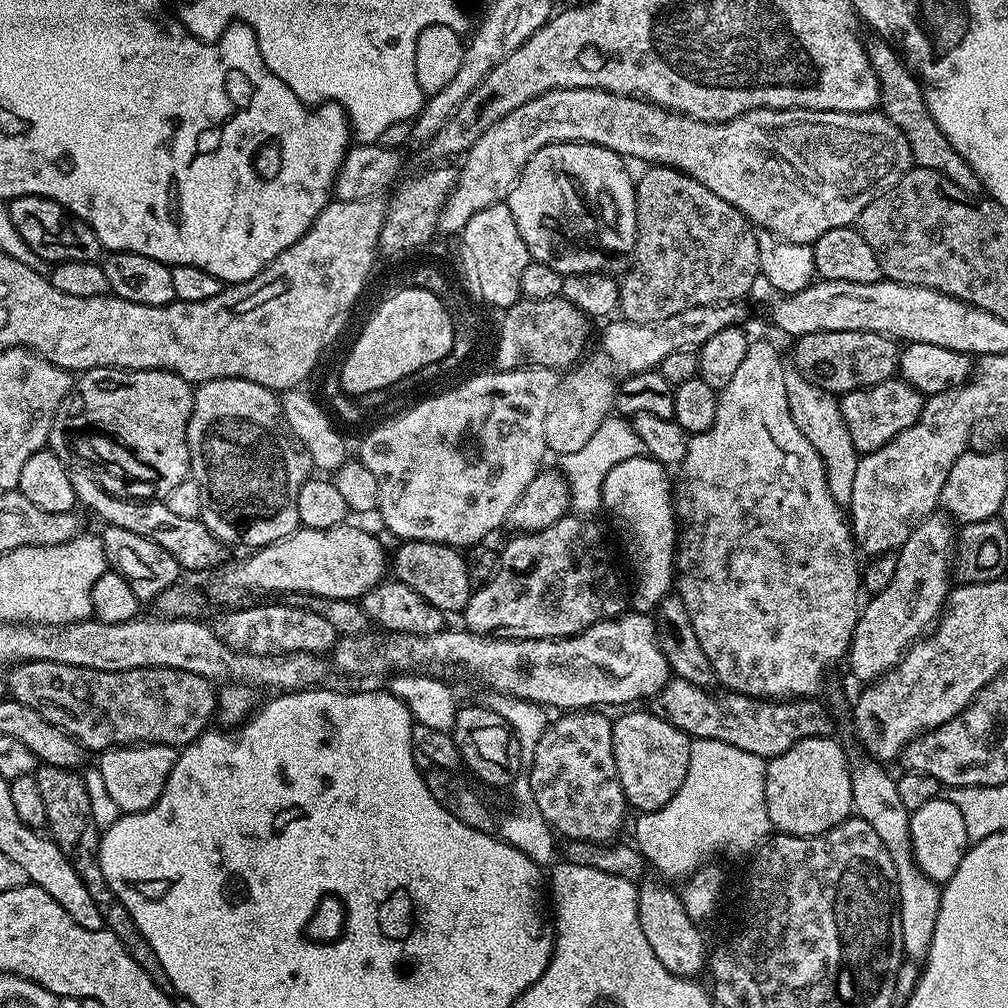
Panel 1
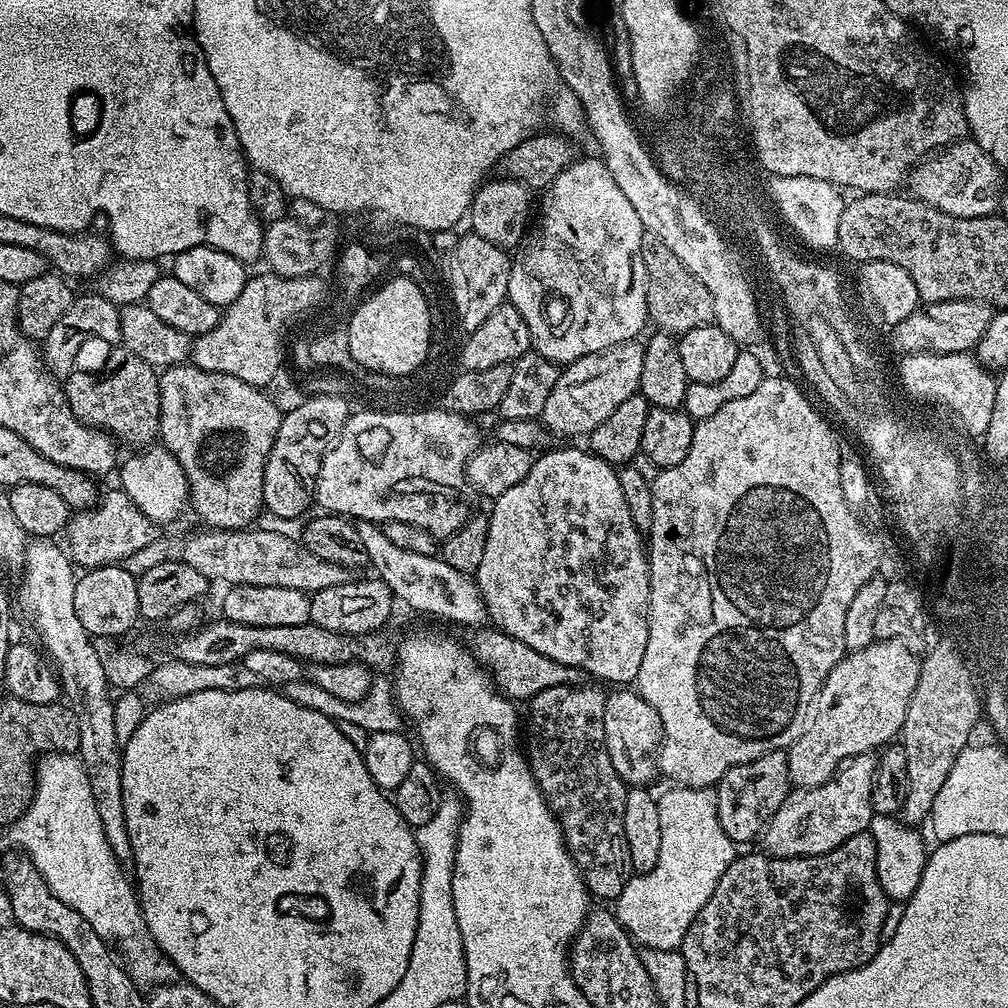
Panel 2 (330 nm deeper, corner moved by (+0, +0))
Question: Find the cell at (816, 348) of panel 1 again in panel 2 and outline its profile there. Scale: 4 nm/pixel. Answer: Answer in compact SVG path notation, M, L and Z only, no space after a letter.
M947 300L924 304L916 308L914 314L902 318L902 322L891 325L892 348L896 354L909 352L971 353L976 343L982 338L982 334L986 334L986 326L990 326L993 315L992 305L983 304L980 300Z

